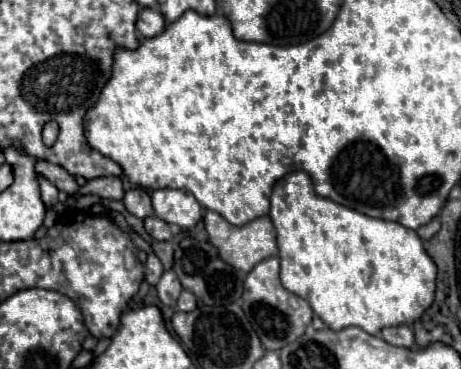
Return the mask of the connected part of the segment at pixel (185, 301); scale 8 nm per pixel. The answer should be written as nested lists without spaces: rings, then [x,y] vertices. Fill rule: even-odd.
[[[183,290],[183,292],[181,292],[181,298],[177,300],[177,310],[181,310],[181,312],[191,312],[191,310],[195,310],[195,306],[197,306],[197,300],[195,300],[193,292]]]

